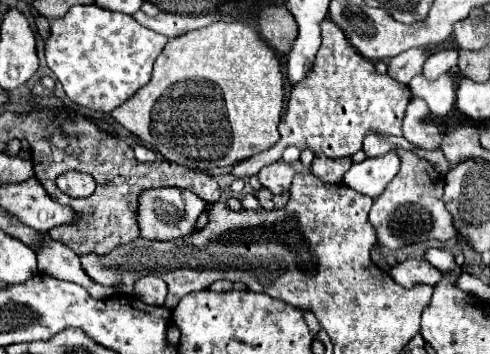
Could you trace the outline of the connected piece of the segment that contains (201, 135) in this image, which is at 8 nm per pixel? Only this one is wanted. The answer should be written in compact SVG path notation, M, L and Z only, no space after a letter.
M214 22L206 28L186 32L168 40L154 62L150 82L112 112L112 118L152 146L170 162L188 168L208 170L214 166L234 166L236 162L272 148L278 140L278 122L284 106L284 76L278 54L260 38L260 34L242 22Z

